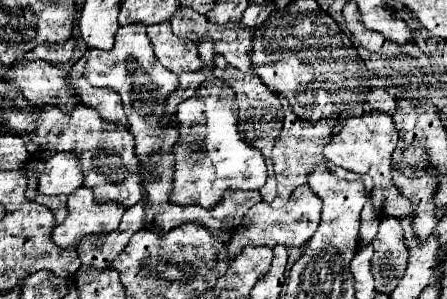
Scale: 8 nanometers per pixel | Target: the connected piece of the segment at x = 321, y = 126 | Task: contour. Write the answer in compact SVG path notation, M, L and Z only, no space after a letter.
M284 103L284 129L272 149L272 161L274 161L274 173L278 179L278 195L274 197L274 201L270 203L274 209L280 209L292 195L292 191L298 185L306 183L306 175L310 171L310 165L314 163L326 163L324 159L324 147L338 135L338 125L332 125L328 119L320 119L316 123L312 121L304 121L300 117L296 117L296 113Z

